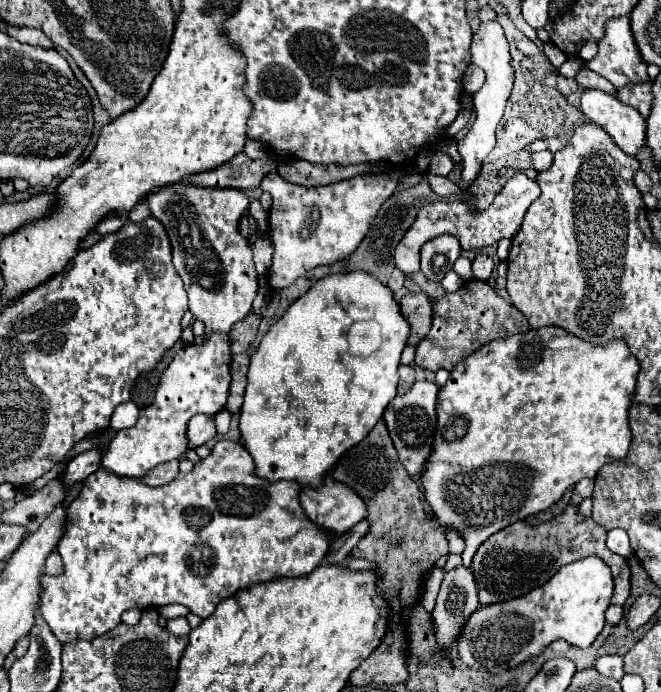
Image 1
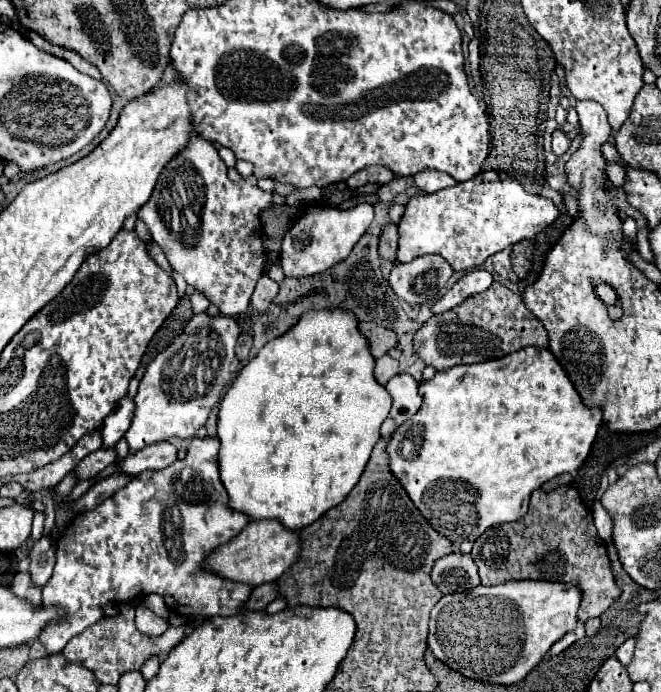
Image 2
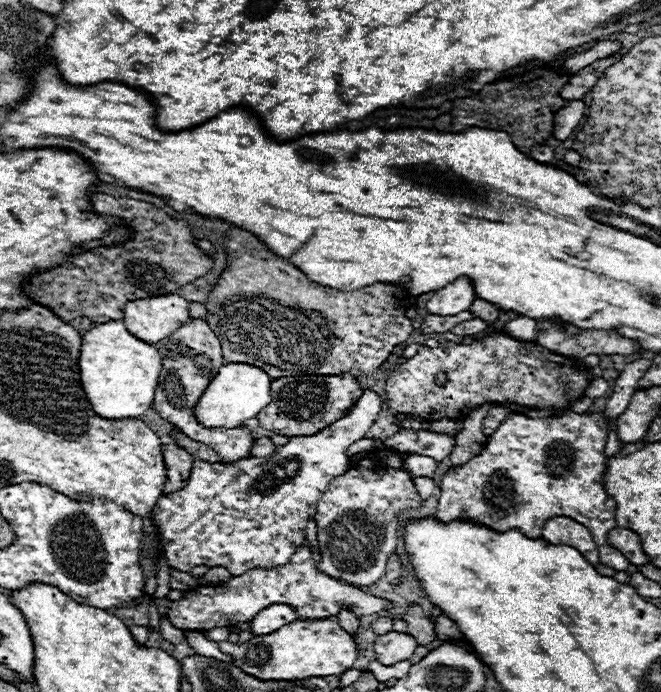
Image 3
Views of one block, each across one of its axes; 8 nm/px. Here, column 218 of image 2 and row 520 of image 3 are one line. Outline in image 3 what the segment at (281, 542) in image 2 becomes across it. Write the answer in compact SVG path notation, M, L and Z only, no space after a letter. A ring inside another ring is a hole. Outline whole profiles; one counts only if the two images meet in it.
M554 516L550 520L544 522L542 526L542 538L548 540L550 544L566 544L572 546L576 550L580 550L580 554L590 562L590 564L598 564L598 548L592 540L592 534L586 526L582 526L580 522L566 518L566 516Z

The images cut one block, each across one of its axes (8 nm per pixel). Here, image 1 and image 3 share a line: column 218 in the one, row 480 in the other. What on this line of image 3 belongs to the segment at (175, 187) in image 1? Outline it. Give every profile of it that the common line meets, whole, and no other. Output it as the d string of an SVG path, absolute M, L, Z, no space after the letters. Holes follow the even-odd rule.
M366 390L352 406L352 410L328 430L316 436L290 438L288 444L278 446L270 456L244 458L234 466L194 460L188 484L180 492L162 496L154 508L154 518L164 538L164 556L168 558L168 564L182 572L190 572L200 564L206 564L208 568L224 566L232 576L240 576L254 568L288 564L294 552L306 540L306 524L310 518L314 518L324 490L336 476L348 470L346 448L352 442L364 438L380 408L382 400L374 392Z

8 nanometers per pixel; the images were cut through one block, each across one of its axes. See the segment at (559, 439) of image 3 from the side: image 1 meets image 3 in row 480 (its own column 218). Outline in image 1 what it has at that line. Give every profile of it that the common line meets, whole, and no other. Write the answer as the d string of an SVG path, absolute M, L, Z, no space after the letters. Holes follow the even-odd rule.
M218 440L212 448L212 452L202 458L200 462L194 464L194 470L190 474L178 474L170 484L152 488L142 484L140 480L130 480L126 476L118 476L114 472L106 472L104 468L98 468L94 474L90 474L84 480L84 486L80 490L80 494L72 500L72 504L68 506L68 518L66 518L66 532L62 536L62 540L58 542L58 552L62 556L64 562L64 570L60 576L48 576L44 574L40 578L40 608L42 608L42 616L48 622L52 634L62 642L72 642L72 640L94 640L96 636L102 636L106 632L110 632L112 628L116 628L120 624L120 614L128 608L160 608L166 604L182 604L186 606L192 614L200 616L200 618L208 618L216 604L234 596L238 590L248 590L254 584L262 584L262 582L270 582L276 578L294 578L294 576L306 576L310 574L320 562L322 556L326 556L326 548L330 548L330 544L334 542L334 536L330 540L326 540L326 536L322 538L322 532L318 532L316 528L310 528L310 524L306 524L306 520L302 520L302 510L298 508L298 494L300 488L294 482L266 482L266 480L258 480L258 476L254 476L254 460L252 456L246 452L246 448L242 448L240 442L234 440Z

